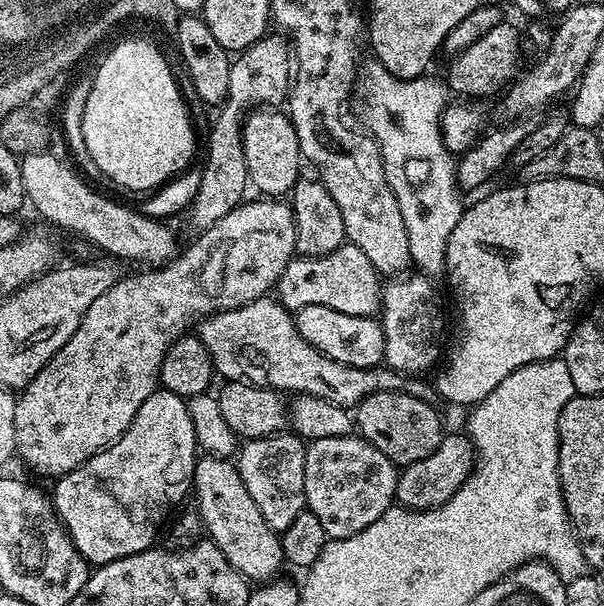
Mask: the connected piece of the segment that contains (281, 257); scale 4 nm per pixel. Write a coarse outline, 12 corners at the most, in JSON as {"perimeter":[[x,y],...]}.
{"perimeter":[[243,201],[123,276],[17,395],[16,454],[67,474],[195,323],[267,297],[294,209]]}

